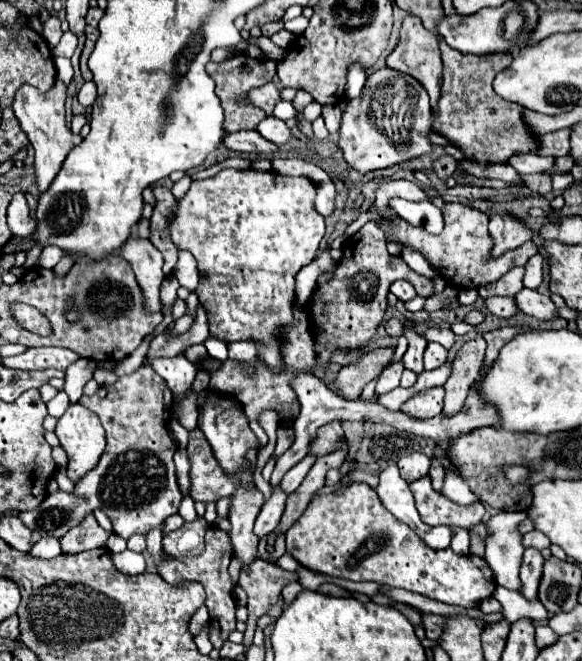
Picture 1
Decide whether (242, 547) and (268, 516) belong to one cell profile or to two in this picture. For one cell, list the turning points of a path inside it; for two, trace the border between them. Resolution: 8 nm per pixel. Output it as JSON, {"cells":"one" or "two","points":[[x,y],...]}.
{"cells":"two","points":[[260,538],[255,535],[254,522],[257,518],[257,515],[259,514],[259,511],[261,511],[261,507],[264,505],[264,502]]}

